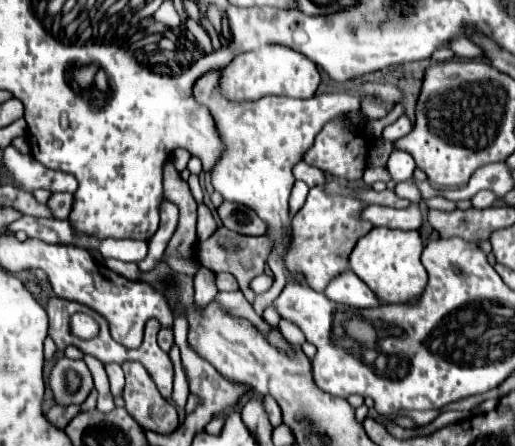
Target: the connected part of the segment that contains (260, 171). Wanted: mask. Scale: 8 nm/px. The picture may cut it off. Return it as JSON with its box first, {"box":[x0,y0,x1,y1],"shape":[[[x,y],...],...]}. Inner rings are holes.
{"box":[194,73,360,257],"shape":[[[218,73],[204,75],[196,87],[194,97],[204,103],[214,119],[218,133],[226,145],[226,155],[218,161],[212,171],[212,185],[226,201],[244,203],[254,209],[260,219],[266,221],[268,233],[272,241],[272,249],[276,249],[280,239],[286,239],[282,257],[290,251],[292,245],[292,219],[288,211],[288,199],[294,185],[292,165],[298,163],[306,149],[312,147],[314,137],[330,119],[344,115],[348,111],[360,109],[360,99],[348,93],[326,93],[310,99],[292,99],[292,97],[262,97],[258,101],[246,103],[230,103],[222,99],[218,93]]]}

